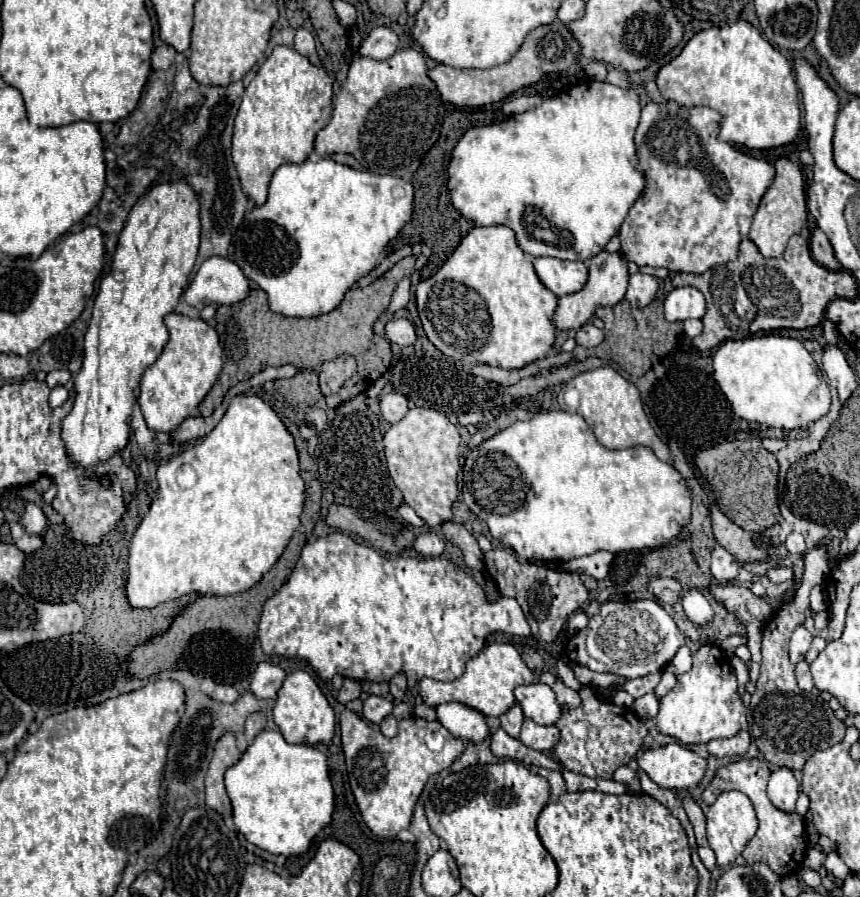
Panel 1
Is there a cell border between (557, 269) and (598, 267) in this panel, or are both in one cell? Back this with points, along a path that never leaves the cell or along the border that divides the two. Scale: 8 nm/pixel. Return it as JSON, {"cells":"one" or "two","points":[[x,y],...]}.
{"cells":"two","points":[[558,297],[578,292],[585,286],[588,280],[587,262]]}

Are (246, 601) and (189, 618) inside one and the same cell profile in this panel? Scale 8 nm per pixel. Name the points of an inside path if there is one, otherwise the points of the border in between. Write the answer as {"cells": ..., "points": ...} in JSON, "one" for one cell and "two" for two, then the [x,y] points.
{"cells":"one","points":[[217,606]]}

